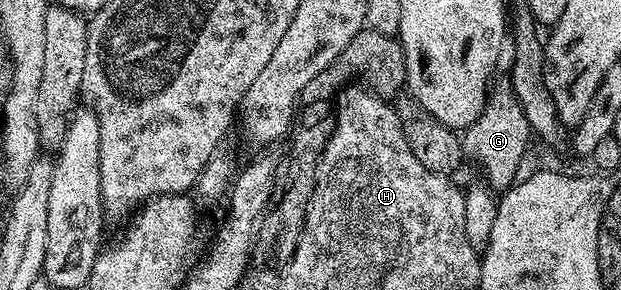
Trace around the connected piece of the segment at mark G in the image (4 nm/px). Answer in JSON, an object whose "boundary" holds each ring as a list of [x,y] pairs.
{"boundary":[[[505,80],[496,86],[497,83],[486,93],[483,112],[479,112],[477,119],[463,132],[463,154],[468,161],[470,158],[481,165],[481,170],[485,173],[484,181],[494,191],[504,192],[522,173],[520,170],[521,161],[525,158],[525,141],[530,141],[531,131],[512,86]]]}

